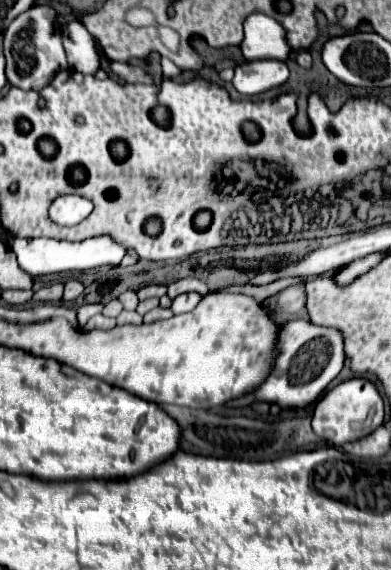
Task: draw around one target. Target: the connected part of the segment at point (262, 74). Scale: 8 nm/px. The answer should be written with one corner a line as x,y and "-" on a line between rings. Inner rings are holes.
256,59
256,61
246,61
242,65
236,65
232,85
242,95
256,95
282,85
282,81
286,81
288,75
290,69
284,61

